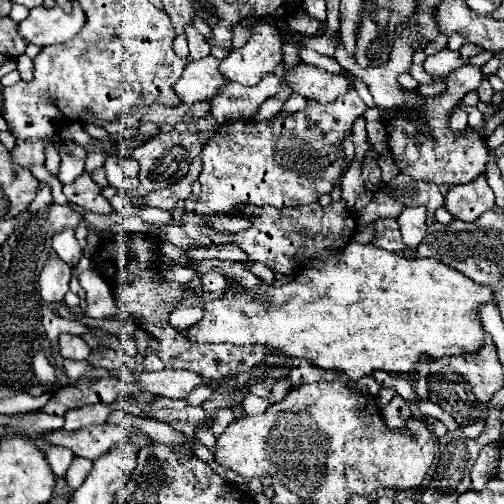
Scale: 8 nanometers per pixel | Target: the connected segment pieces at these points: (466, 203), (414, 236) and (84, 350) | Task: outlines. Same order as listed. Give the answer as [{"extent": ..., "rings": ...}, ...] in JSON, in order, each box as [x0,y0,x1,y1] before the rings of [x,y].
[{"extent":[444,176,494,222],"rings":[[[478,176],[468,184],[452,186],[446,194],[444,208],[462,222],[474,222],[486,210],[494,206],[494,192],[486,182],[486,176]]]},{"extent":[398,206,426,248],"rings":[[[418,206],[406,208],[398,216],[398,224],[400,224],[404,244],[410,248],[418,248],[420,240],[426,234],[426,208],[418,208]]]},{"extent":[60,334,90,360],"rings":[[[60,334],[60,354],[62,358],[72,358],[72,360],[86,360],[90,354],[90,346],[84,342],[82,336],[74,334]]]}]

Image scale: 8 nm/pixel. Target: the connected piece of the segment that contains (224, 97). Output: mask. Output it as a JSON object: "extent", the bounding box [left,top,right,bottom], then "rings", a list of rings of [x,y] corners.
{"extent":[210,74,280,124],"rings":[[[268,74],[260,80],[260,84],[246,88],[236,82],[228,82],[218,96],[210,100],[210,114],[218,120],[218,124],[250,120],[260,110],[260,104],[272,98],[280,88],[280,80],[276,74]]]}

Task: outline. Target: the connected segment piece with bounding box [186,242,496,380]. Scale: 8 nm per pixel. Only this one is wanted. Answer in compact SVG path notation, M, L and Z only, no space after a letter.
M346 244L344 252L334 250L328 260L314 260L306 268L296 270L294 280L274 288L260 284L258 290L246 294L226 294L204 306L204 318L188 328L190 342L232 342L232 344L264 344L270 352L280 352L284 360L304 358L322 370L346 372L350 380L370 376L376 368L394 374L412 374L420 356L438 360L442 356L476 354L482 348L484 328L480 308L496 302L492 288L468 280L462 272L448 268L432 258L406 260L372 244Z

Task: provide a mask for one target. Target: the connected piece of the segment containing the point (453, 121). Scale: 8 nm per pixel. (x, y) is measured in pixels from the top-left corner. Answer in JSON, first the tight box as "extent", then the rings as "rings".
{"extent":[448,110,468,132],"rings":[[[454,110],[450,120],[448,120],[448,126],[454,130],[454,132],[462,132],[466,130],[468,126],[468,114],[464,110]]]}

